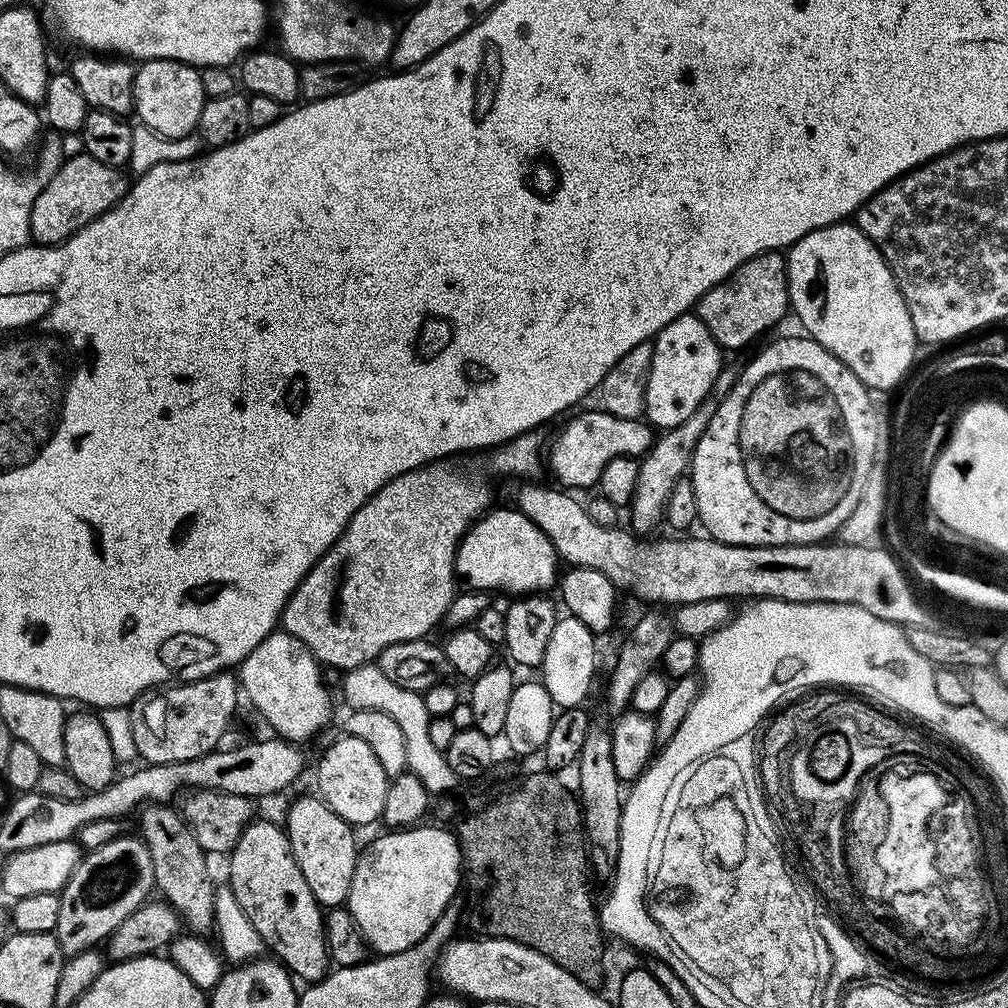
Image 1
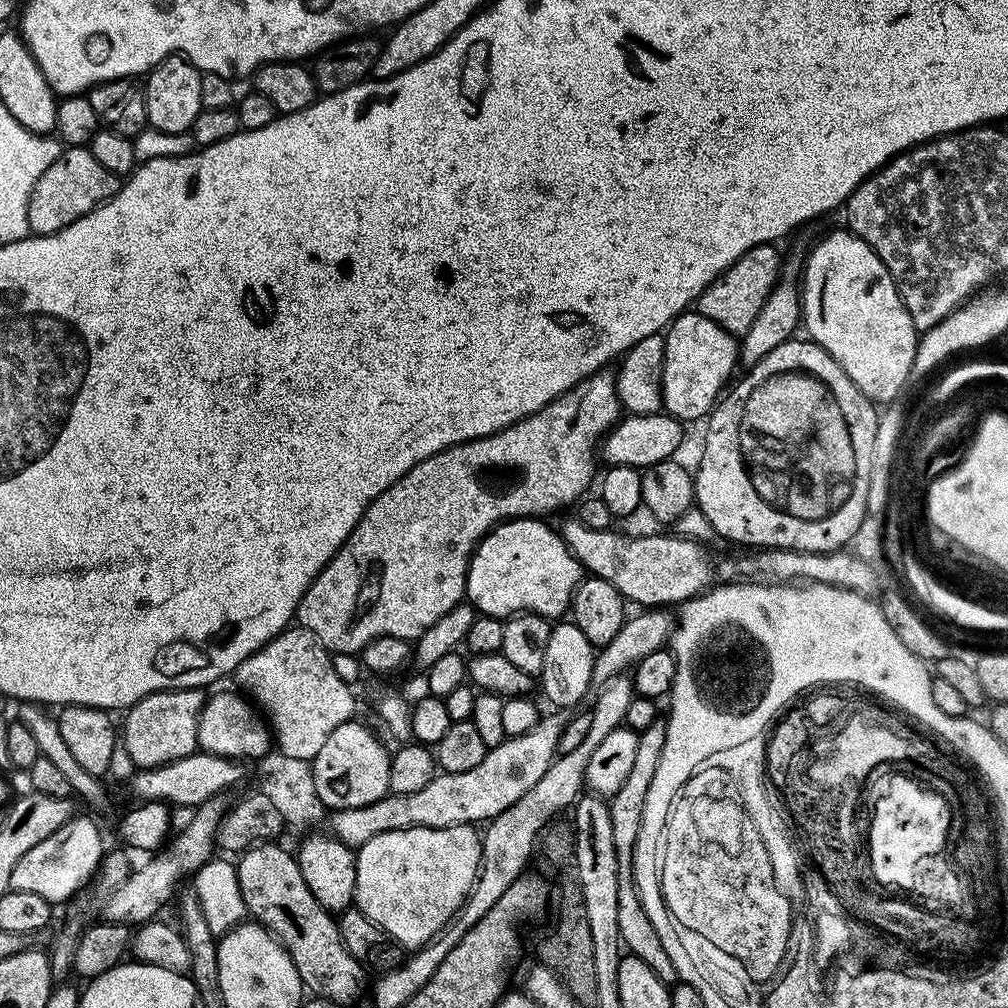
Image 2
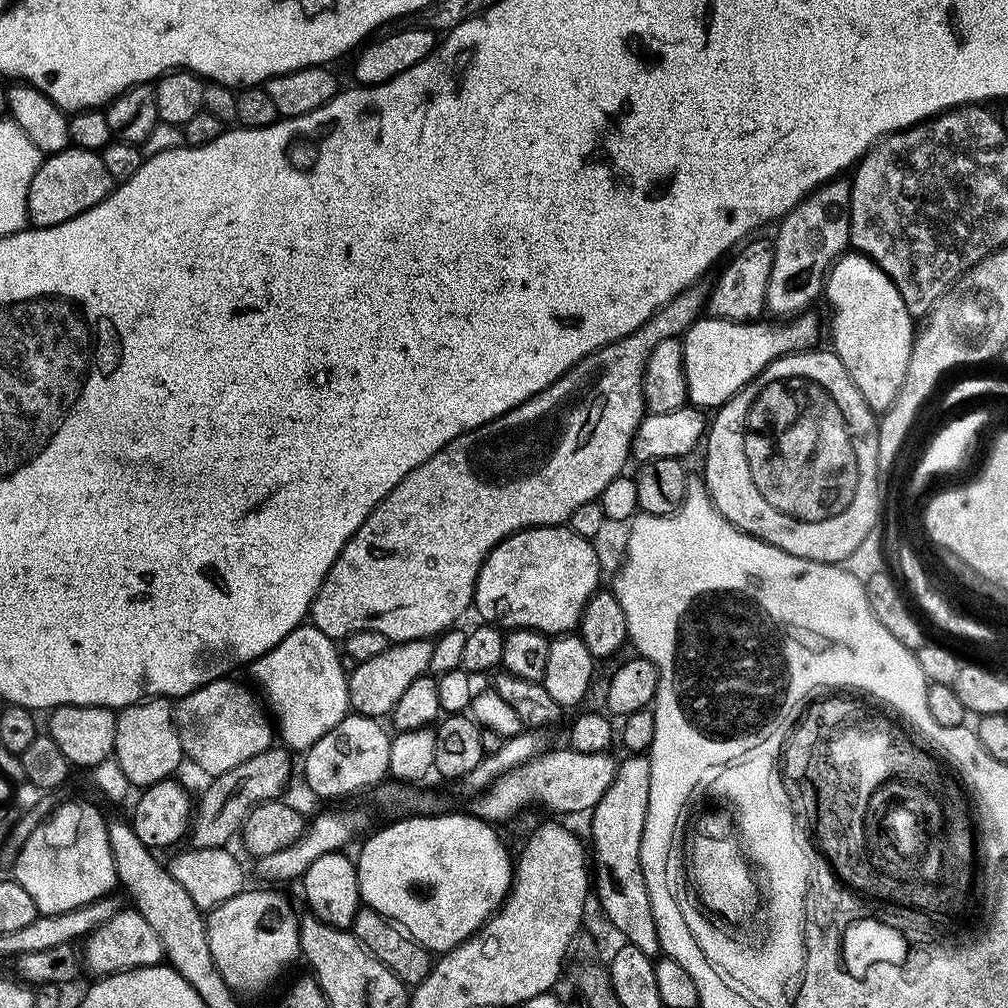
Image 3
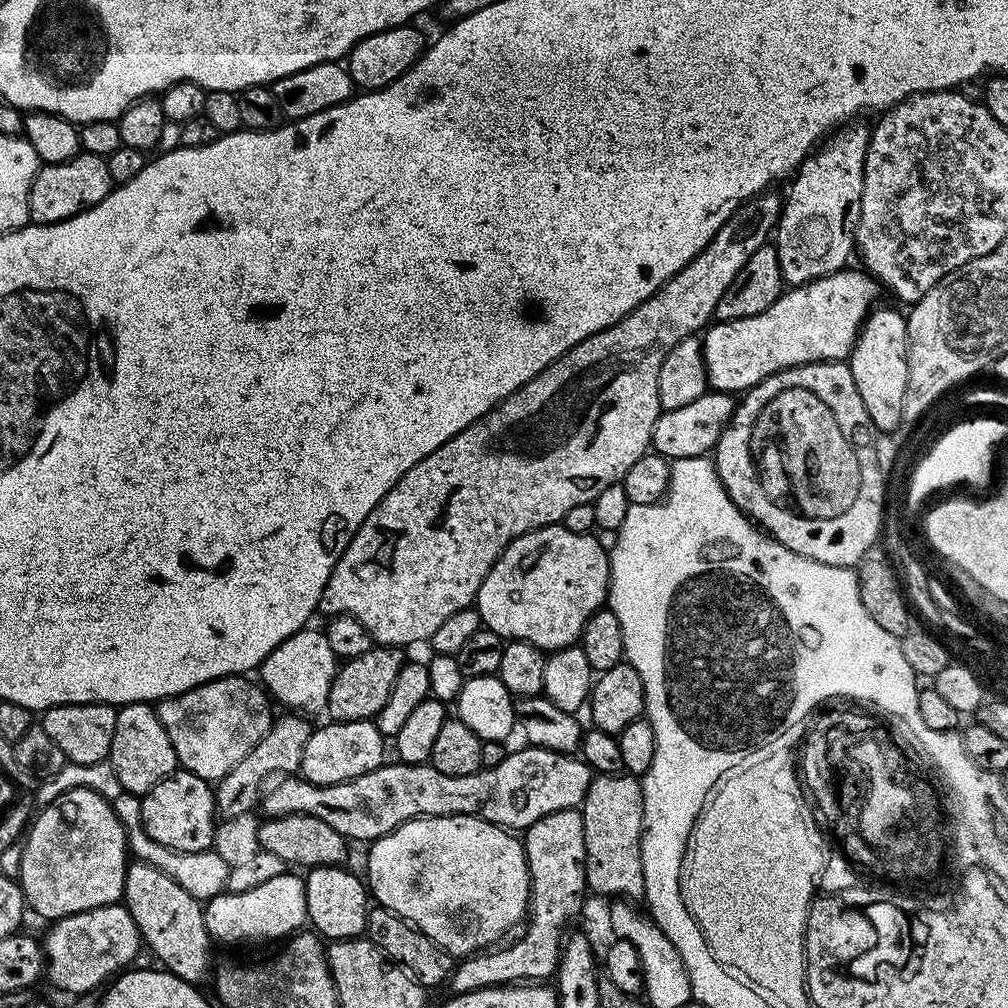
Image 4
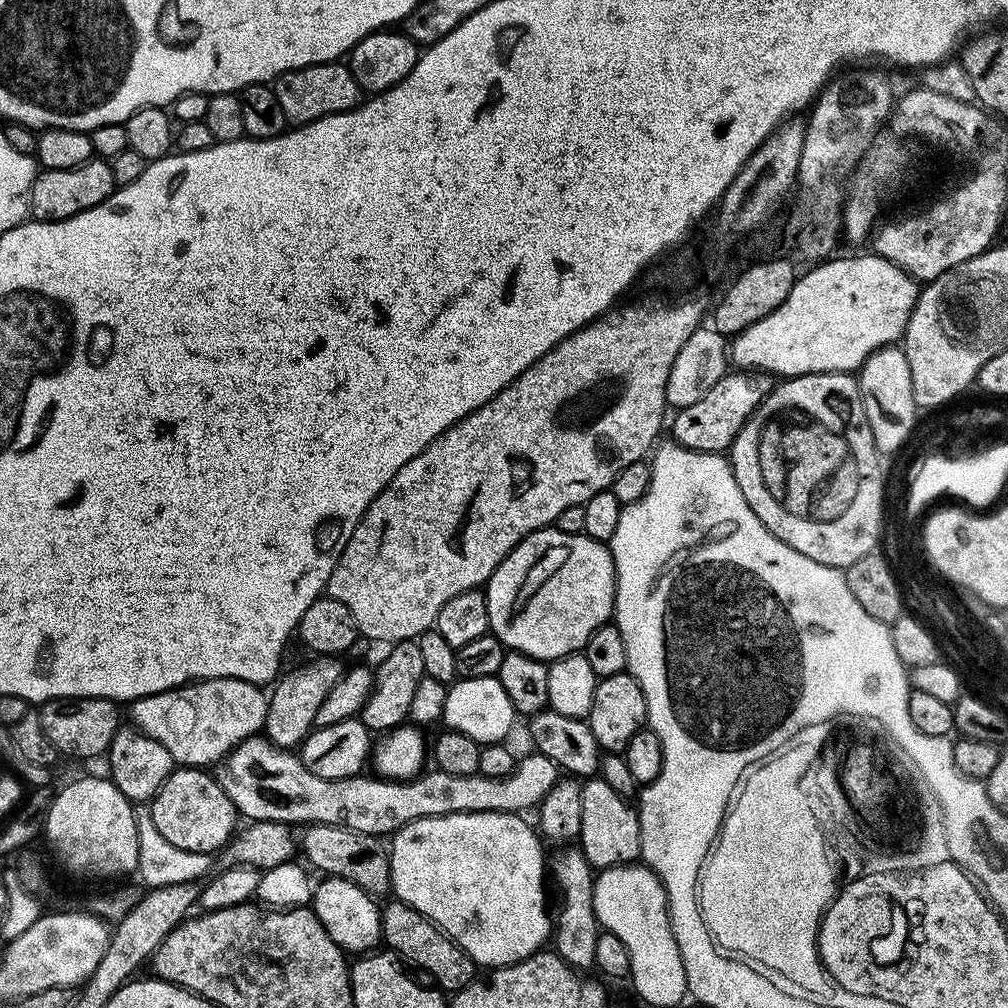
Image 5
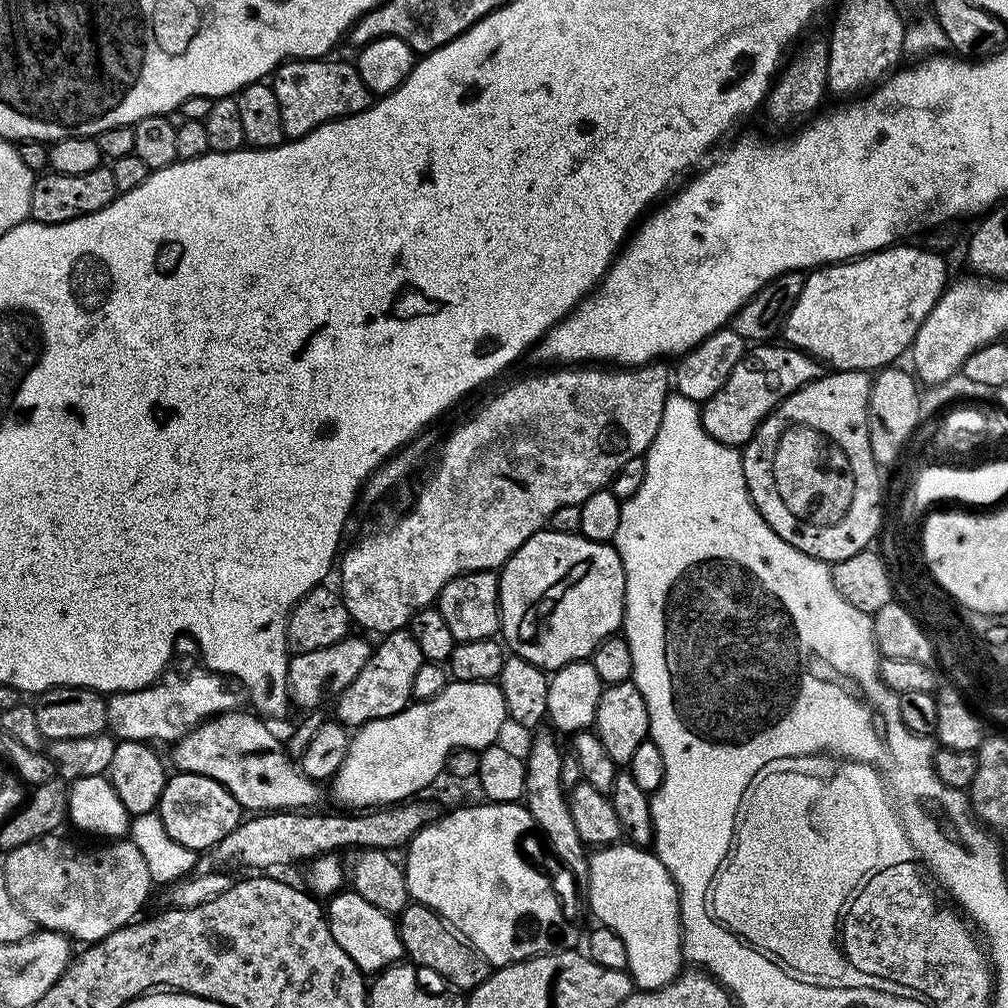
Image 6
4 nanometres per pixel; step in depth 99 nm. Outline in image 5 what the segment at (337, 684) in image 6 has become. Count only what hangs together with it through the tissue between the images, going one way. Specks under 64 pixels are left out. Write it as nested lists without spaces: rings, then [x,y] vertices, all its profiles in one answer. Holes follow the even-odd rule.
[[[317,655],[302,668],[296,668],[293,672],[285,671],[275,681],[271,689],[273,692],[268,696],[263,735],[280,748],[292,750],[303,744],[309,732],[313,731],[318,708],[346,671],[345,665],[340,665],[340,662],[335,656]]]

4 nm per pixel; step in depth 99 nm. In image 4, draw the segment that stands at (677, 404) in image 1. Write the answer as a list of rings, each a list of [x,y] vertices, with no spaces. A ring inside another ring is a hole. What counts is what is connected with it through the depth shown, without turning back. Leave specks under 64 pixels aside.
[[[841,270],[812,280],[809,284],[789,287],[776,299],[774,306],[762,310],[762,314],[754,314],[754,318],[713,323],[702,336],[704,372],[708,376],[709,389],[729,394],[743,394],[774,373],[785,372],[788,368],[797,368],[803,364],[847,361],[851,357],[860,329],[873,311],[872,303],[875,302],[876,295],[882,292],[881,285],[867,271],[848,271]]]

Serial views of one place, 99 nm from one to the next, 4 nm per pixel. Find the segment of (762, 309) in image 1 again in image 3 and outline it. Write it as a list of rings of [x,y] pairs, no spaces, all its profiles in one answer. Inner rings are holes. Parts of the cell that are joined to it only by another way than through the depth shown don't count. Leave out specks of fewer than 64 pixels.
[[[749,239],[719,269],[719,272],[721,271],[720,277],[713,282],[712,289],[710,287],[707,289],[706,312],[711,319],[729,320],[730,322],[747,324],[759,321],[763,317],[760,315],[765,315],[766,285],[770,283],[770,270],[774,270],[774,250],[776,249],[776,245],[771,239],[756,239]]]

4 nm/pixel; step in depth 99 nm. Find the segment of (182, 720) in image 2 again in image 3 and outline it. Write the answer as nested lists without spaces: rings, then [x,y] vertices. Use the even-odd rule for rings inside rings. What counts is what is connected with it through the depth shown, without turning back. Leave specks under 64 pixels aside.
[[[145,698],[139,704],[128,704],[116,712],[116,725],[114,726],[114,758],[126,778],[130,778],[133,789],[143,790],[152,784],[175,777],[180,763],[185,763],[186,757],[182,750],[182,742],[178,738],[176,720],[172,717],[173,705],[164,698]]]

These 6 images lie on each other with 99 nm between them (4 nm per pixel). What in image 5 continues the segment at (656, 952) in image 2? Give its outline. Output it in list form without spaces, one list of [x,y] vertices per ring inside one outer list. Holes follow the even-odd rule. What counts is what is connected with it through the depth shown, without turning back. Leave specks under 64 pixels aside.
[[[588,778],[580,785],[582,822],[578,846],[584,857],[592,863],[593,869],[603,870],[617,868],[620,864],[630,864],[641,859],[640,855],[640,814],[635,807],[618,790],[612,789],[606,781],[599,778]]]

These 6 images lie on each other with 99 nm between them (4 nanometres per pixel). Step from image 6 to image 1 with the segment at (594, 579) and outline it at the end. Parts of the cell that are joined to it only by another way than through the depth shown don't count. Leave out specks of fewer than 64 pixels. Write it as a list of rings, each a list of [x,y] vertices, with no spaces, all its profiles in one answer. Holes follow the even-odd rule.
[[[493,507],[473,523],[456,548],[456,574],[469,589],[477,592],[544,594],[558,580],[558,557],[550,538],[515,507]]]

